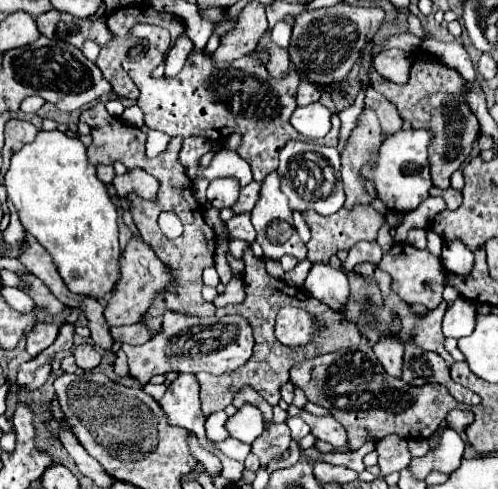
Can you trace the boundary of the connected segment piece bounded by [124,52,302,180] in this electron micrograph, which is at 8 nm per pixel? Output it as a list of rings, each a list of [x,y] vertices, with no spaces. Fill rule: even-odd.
[[[204,52],[192,54],[182,72],[174,78],[154,78],[152,74],[146,74],[146,68],[142,66],[124,66],[128,76],[136,82],[140,88],[138,106],[144,112],[144,122],[148,128],[166,132],[170,136],[202,136],[212,142],[224,140],[226,136],[238,132],[242,134],[242,146],[238,148],[238,154],[250,164],[254,172],[254,180],[264,180],[270,172],[278,168],[278,152],[284,148],[288,140],[302,140],[302,136],[292,128],[288,122],[290,114],[294,112],[294,100],[296,100],[296,88],[300,84],[296,72],[290,72],[284,80],[274,80],[266,68],[252,58],[240,58],[232,64],[212,64],[210,56],[204,56]]]

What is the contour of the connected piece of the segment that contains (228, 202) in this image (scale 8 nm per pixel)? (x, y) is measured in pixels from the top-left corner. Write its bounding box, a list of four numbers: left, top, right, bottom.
[208,178,240,210]

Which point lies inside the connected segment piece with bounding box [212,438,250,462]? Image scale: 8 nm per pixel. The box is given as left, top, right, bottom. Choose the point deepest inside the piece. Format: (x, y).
(232, 448)

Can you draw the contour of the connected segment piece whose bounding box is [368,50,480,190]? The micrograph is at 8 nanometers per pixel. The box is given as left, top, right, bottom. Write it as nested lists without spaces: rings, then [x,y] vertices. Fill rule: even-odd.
[[[426,50],[412,52],[410,60],[412,64],[406,84],[390,82],[388,78],[380,76],[372,64],[368,70],[368,80],[376,92],[386,96],[386,100],[390,100],[398,108],[402,120],[410,122],[412,128],[428,128],[428,132],[432,132],[434,136],[434,140],[430,140],[432,182],[436,188],[446,190],[450,186],[452,172],[456,172],[462,166],[476,138],[480,136],[480,124],[464,98],[466,80],[460,76],[458,70],[446,66],[440,58],[436,58]],[[440,106],[442,106],[442,116],[440,116]]]

